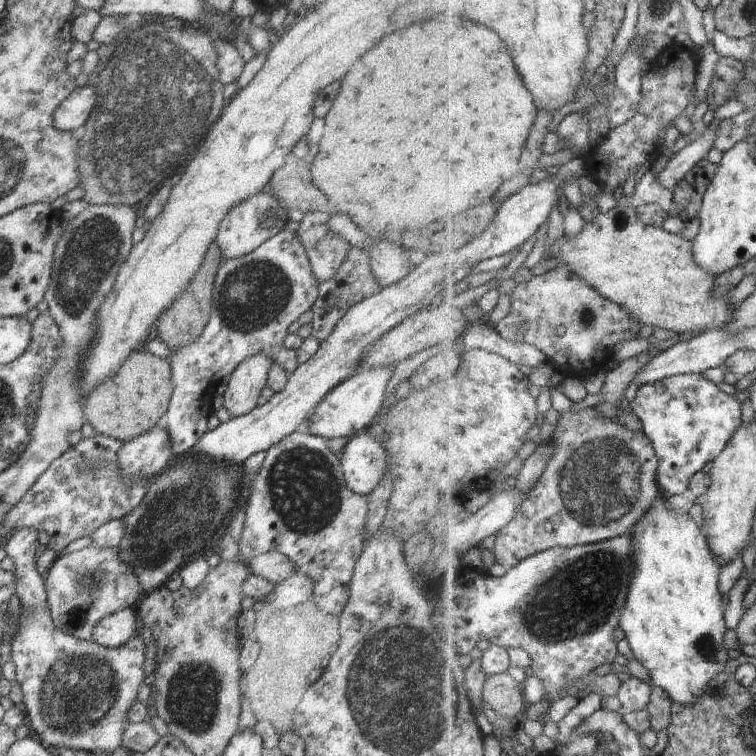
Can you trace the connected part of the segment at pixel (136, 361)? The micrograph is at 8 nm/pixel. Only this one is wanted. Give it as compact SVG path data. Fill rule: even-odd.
M140 348L124 360L122 368L114 376L90 392L83 407L84 414L98 434L125 443L161 423L172 393L169 359L152 355L146 348Z

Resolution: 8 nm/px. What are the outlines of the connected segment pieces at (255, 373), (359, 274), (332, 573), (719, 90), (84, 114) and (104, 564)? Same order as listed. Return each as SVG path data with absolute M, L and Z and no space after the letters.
M260 352L236 367L230 374L226 386L223 406L230 412L230 418L248 414L258 406L258 397L267 386L268 372L274 357Z
M351 246L346 260L340 264L336 274L328 281L319 283L318 298L312 306L312 337L321 343L333 331L336 323L348 312L348 309L365 298L374 296L382 290L371 271L370 252L365 248Z
M294 431L266 451L266 457L250 482L251 494L246 504L245 521L238 542L240 554L248 560L266 552L280 552L294 564L295 574L304 574L314 582L316 606L339 616L348 602L354 567L363 551L366 536L366 512L369 496L360 496L344 484L340 459L329 441Z
M721 56L708 91L709 104L715 112L725 102L739 100L736 86L746 78L748 67L742 60Z
M80 83L54 112L54 126L58 130L74 130L79 140L82 130L90 116L90 111L96 104L96 86Z
M92 545L69 554L60 554L48 569L45 589L49 613L58 627L68 636L92 641L94 626L106 616L133 608L142 597L140 584L126 562L120 560L118 548L94 548Z

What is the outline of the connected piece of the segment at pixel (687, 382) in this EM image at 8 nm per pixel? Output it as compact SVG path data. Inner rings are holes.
M702 373L642 384L631 407L657 450L661 463L657 474L659 486L674 496L689 494L689 481L720 457L744 425L744 404L740 398L724 392Z

